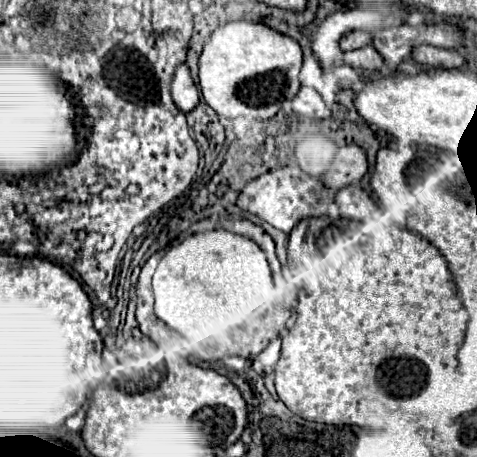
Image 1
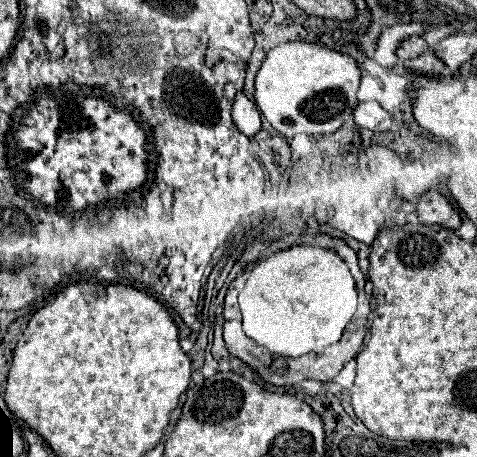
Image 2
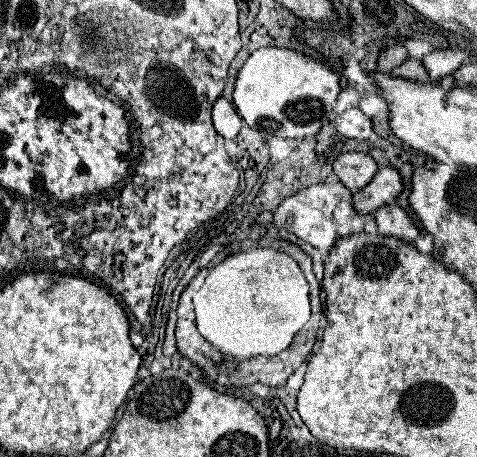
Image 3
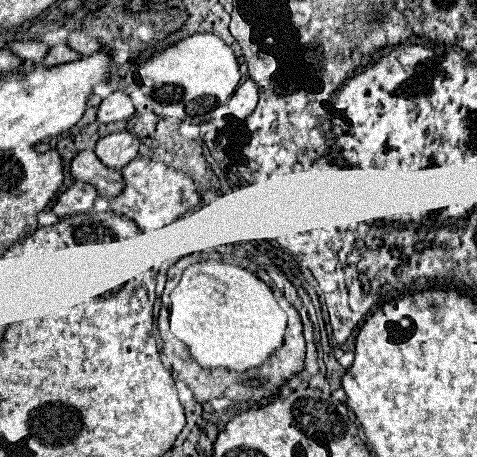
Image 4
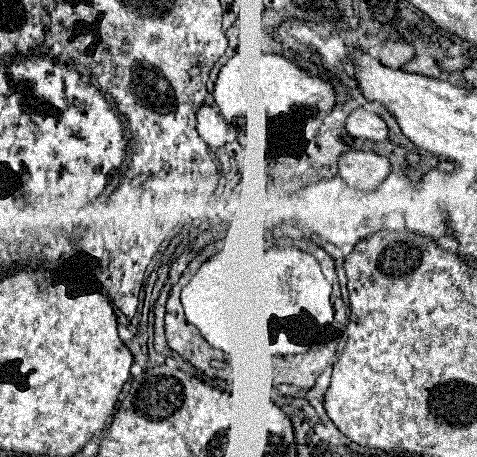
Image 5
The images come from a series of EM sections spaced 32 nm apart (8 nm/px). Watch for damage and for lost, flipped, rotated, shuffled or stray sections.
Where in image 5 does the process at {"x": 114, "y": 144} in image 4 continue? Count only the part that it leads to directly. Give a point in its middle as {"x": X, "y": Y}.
{"x": 364, "y": 170}

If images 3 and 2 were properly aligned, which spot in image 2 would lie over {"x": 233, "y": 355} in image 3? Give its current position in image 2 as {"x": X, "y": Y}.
{"x": 283, "y": 353}

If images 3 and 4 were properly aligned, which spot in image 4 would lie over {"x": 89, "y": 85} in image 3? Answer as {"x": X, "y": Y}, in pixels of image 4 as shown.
{"x": 382, "y": 64}

